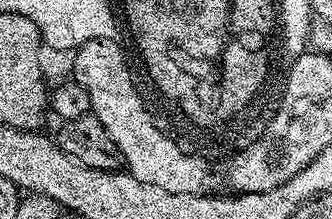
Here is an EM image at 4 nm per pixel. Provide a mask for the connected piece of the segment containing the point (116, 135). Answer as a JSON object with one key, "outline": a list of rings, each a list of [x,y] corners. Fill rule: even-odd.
{"outline":[[[90,40],[75,51],[70,70],[74,81],[82,84],[90,92],[92,113],[102,120],[102,128],[110,132],[110,140],[118,144],[120,156],[127,173],[133,174],[146,184],[154,184],[166,192],[175,194],[201,193],[204,181],[208,178],[208,166],[200,158],[187,154],[178,143],[164,133],[153,122],[147,107],[131,80],[127,62],[118,44],[111,40]]]}

